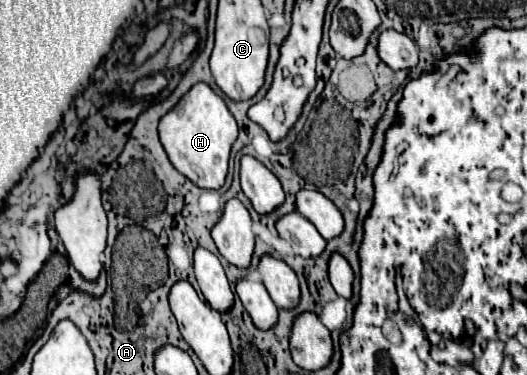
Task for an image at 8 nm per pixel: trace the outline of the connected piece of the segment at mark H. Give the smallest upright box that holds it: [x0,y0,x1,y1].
[159,82,237,188]

